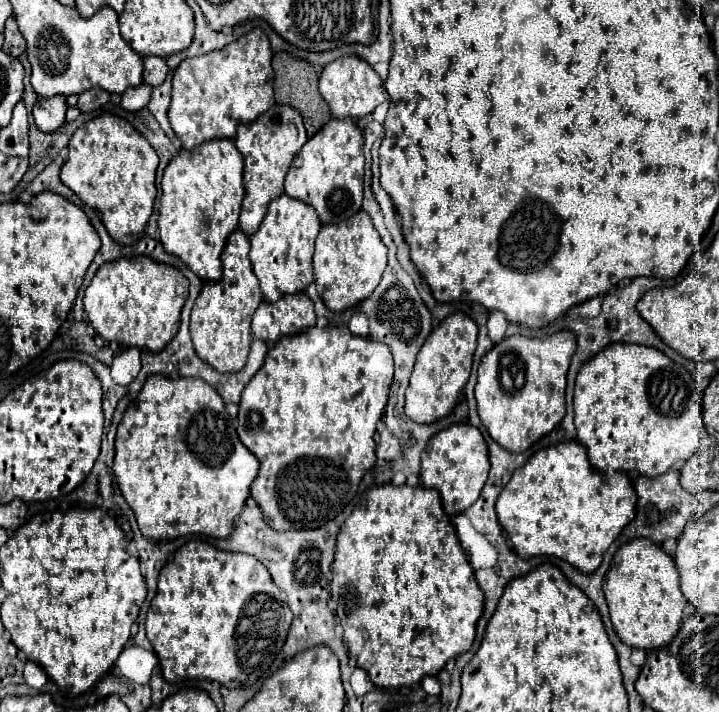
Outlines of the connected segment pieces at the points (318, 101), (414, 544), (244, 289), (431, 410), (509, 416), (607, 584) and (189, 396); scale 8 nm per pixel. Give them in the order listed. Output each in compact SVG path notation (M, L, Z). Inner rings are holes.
M279 52L279 54L273 56L273 72L275 72L273 88L275 88L277 104L289 104L295 110L299 110L301 116L303 116L303 124L305 124L307 136L311 138L325 122L331 120L331 112L329 112L323 96L317 90L317 78L319 78L317 72L313 70L313 66L307 60L293 58L287 52Z
M383 484L383 486L373 486L365 494L367 502L363 506L357 506L349 520L343 524L339 536L337 536L337 550L335 550L335 562L333 562L333 580L331 580L331 596L337 604L337 616L341 618L343 624L343 640L349 648L349 654L357 658L357 666L367 670L371 682L379 688L401 688L401 686L411 686L415 682L421 682L423 676L437 676L447 660L457 658L459 654L467 652L475 640L475 624L483 612L483 592L473 576L473 568L467 562L467 554L463 552L455 528L451 526L449 516L443 510L441 496L439 492L423 486L393 486L393 484Z
M235 230L221 254L223 278L219 282L205 282L203 292L195 300L191 312L191 336L195 352L201 360L219 372L237 372L245 366L251 344L251 316L263 302L257 276L249 262L249 238Z
M463 312L447 316L439 326L433 328L431 336L419 350L417 364L413 368L411 382L407 388L405 414L411 420L415 420L417 424L433 424L453 412L455 402L467 384L475 346L477 346L477 324Z
M565 330L543 338L509 336L483 356L475 386L477 412L501 448L525 452L563 420L567 370L575 348L575 334Z
M631 540L617 550L603 582L613 630L623 644L641 650L667 646L681 628L685 596L679 590L679 572L663 548L651 540Z
M147 378L135 405L129 406L117 428L115 464L117 486L133 508L139 530L149 540L173 540L187 534L207 534L227 538L235 518L241 514L249 496L249 486L259 472L259 462L243 448L231 416L225 412L223 398L213 386L199 378Z

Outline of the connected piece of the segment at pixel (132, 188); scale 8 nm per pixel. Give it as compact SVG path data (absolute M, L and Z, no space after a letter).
M113 114L97 116L85 122L69 142L69 158L61 168L61 182L69 186L83 204L101 214L111 238L119 244L135 244L153 214L157 196L155 172L159 156L135 128Z

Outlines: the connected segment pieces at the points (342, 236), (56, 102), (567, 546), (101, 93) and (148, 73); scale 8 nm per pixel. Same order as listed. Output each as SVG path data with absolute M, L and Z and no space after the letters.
M359 210L355 216L351 216L351 220L321 228L315 244L313 266L319 298L331 312L343 312L361 304L377 288L387 266L387 246L375 232L369 214Z
M63 96L39 98L33 108L35 124L41 132L55 132L63 126L65 112L67 112L67 102Z
M571 440L537 452L511 476L497 498L497 516L519 556L551 554L591 574L619 532L635 518L635 504L631 478L621 472L615 480L603 480L591 468L583 444Z
M91 88L91 90L83 92L83 94L79 94L77 108L79 108L81 112L93 112L93 110L101 108L103 104L107 104L109 96L111 96L111 94L105 92L105 90L101 90L101 88Z
M147 56L143 58L143 64L145 64L145 84L149 86L161 86L165 76L167 76L167 64L163 58L159 56Z

